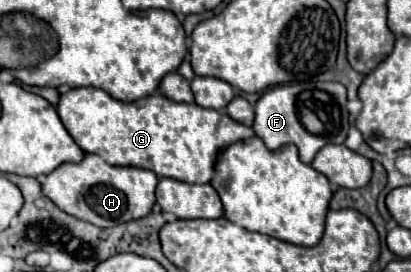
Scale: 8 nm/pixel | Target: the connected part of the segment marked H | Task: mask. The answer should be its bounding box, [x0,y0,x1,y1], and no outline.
[43,153,159,227]

